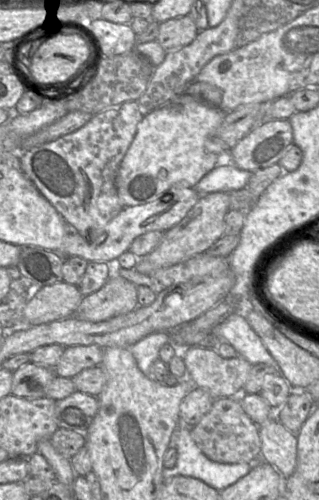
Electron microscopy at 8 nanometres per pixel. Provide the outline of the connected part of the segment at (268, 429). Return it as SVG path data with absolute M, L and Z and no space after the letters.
M268 420L259 426L261 459L287 478L297 464L297 434L293 434L277 420Z

